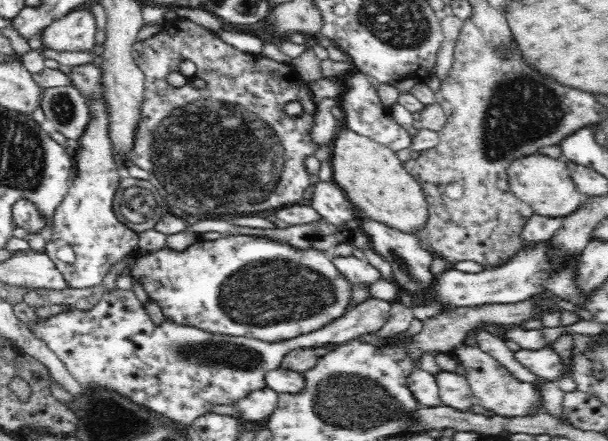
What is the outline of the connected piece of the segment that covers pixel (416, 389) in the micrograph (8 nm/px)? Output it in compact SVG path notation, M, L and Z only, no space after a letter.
M419 366L412 368L407 377L407 386L411 391L416 404L421 408L433 408L443 406L438 393L436 378Z

